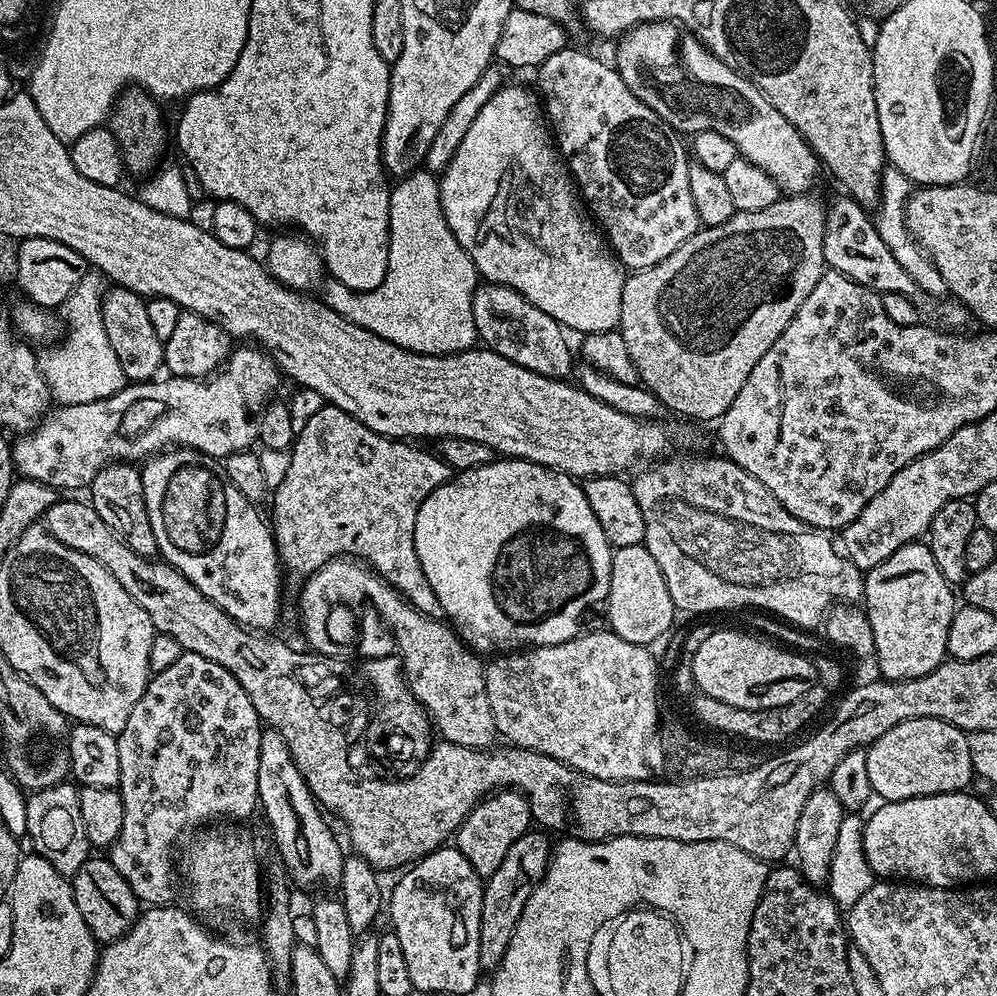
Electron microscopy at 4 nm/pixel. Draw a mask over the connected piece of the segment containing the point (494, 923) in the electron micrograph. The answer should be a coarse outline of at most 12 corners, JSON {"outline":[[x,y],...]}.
{"outline":[[529,830],[487,877],[478,958],[495,973],[552,858]]}

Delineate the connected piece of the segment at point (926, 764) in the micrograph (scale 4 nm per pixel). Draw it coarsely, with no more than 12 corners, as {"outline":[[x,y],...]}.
{"outline":[[938,718],[886,730],[866,774],[884,802],[962,792],[968,733]]}

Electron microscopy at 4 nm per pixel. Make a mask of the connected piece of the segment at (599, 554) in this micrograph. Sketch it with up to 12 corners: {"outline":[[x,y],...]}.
{"outline":[[493,458],[414,546],[480,654],[580,635],[614,549],[583,487]]}

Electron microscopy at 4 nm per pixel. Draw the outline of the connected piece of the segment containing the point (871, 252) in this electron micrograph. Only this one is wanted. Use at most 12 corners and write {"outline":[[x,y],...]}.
{"outline":[[847,194],[826,208],[824,263],[881,294],[910,298],[941,329],[968,309],[910,278],[869,209]]}

